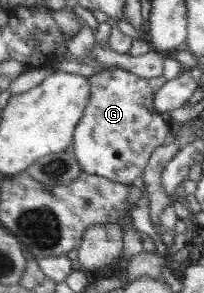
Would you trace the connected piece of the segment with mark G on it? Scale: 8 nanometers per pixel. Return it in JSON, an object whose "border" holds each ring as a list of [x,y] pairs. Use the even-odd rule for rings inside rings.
{"border":[[[108,67],[89,79],[93,83],[91,98],[78,122],[71,152],[84,172],[132,186],[142,177],[154,149],[171,140],[174,125],[155,106],[155,92],[147,79],[116,67]]]}

